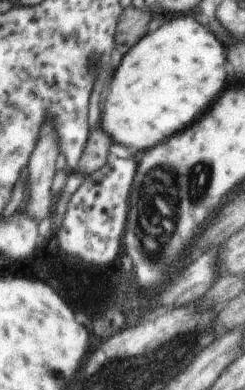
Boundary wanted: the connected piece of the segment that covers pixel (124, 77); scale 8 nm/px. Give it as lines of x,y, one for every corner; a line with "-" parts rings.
168,18
156,30
145,33
145,36
122,57
108,84
104,109
98,114
102,120
102,128
115,143
136,153
155,147
167,136
189,126
193,120
199,118
201,112
207,110
207,104
211,104
223,90
223,66
223,44
209,32
209,28
197,24
191,18

